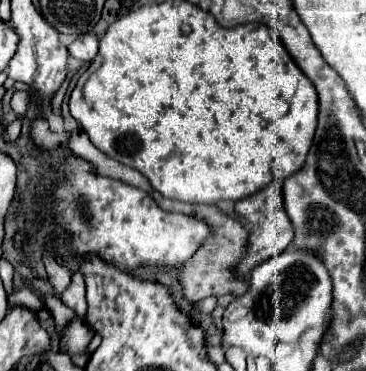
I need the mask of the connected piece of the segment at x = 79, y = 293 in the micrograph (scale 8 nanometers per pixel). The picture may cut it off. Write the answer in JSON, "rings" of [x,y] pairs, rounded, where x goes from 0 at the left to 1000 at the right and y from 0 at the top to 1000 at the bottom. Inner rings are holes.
{"rings":[[[216,733],[199,739],[199,755],[189,765],[189,776],[172,787],[167,798],[172,819],[199,830],[221,857],[232,852],[232,836],[238,836],[238,819],[232,819],[232,760],[227,760],[227,744],[216,744]]]}

